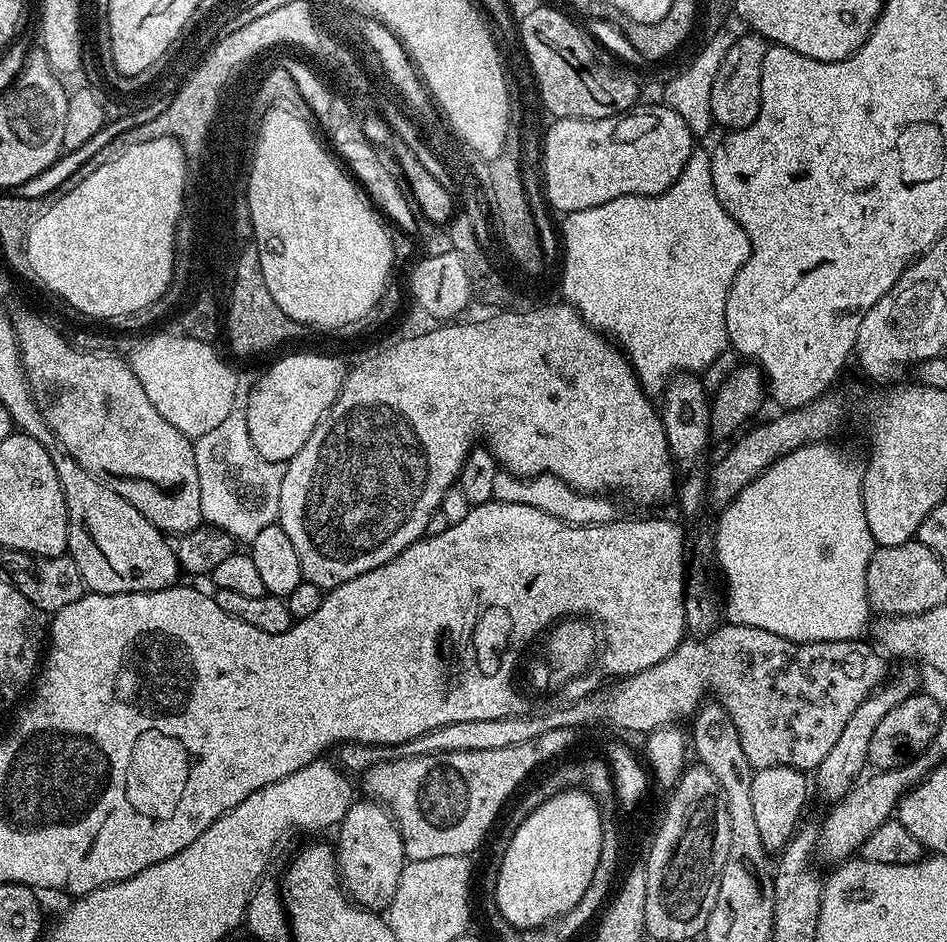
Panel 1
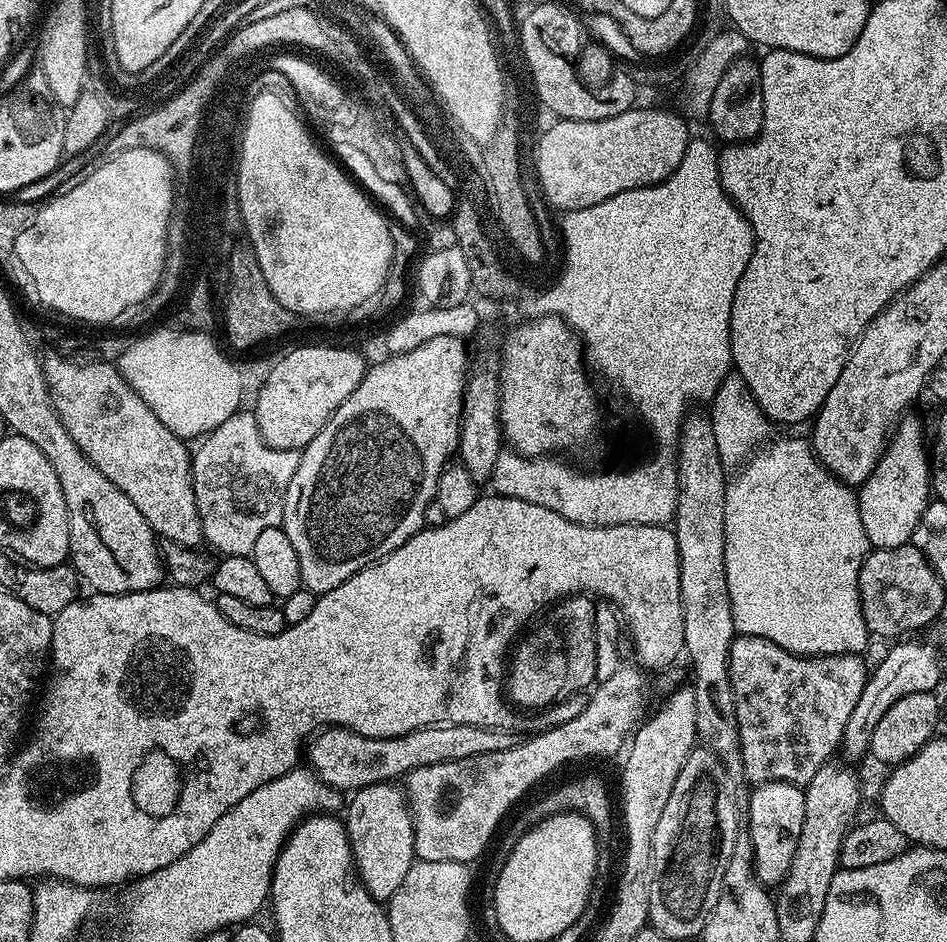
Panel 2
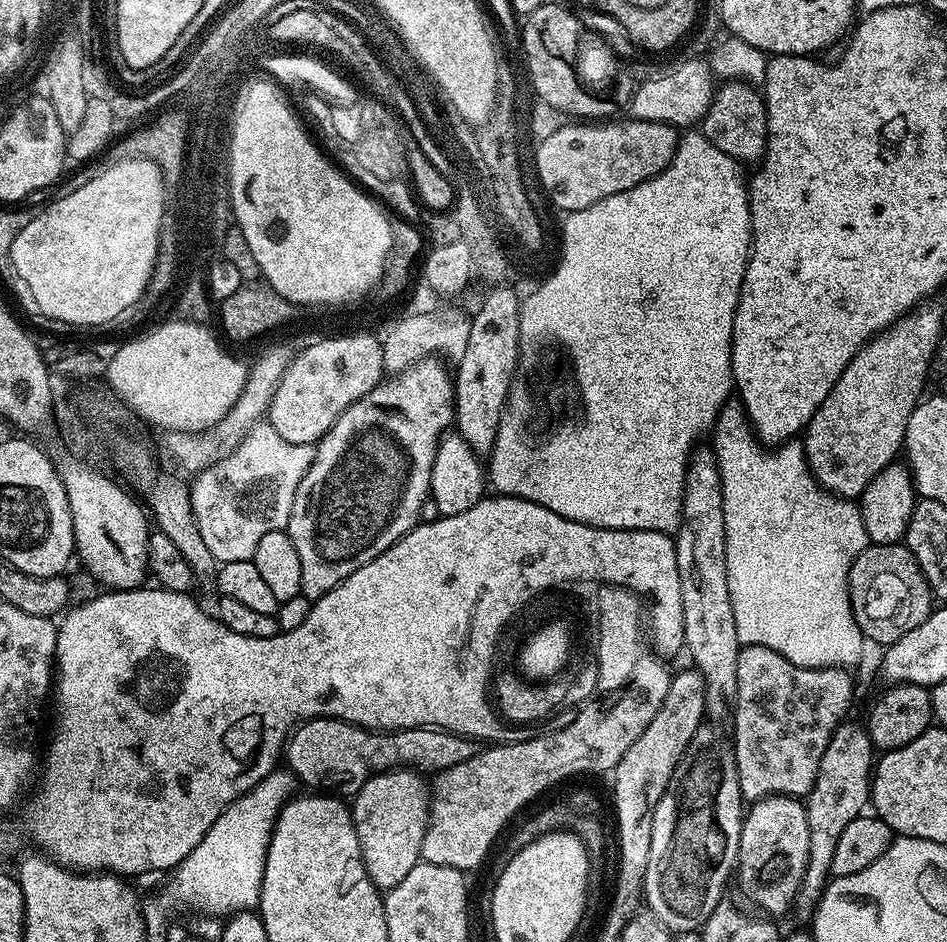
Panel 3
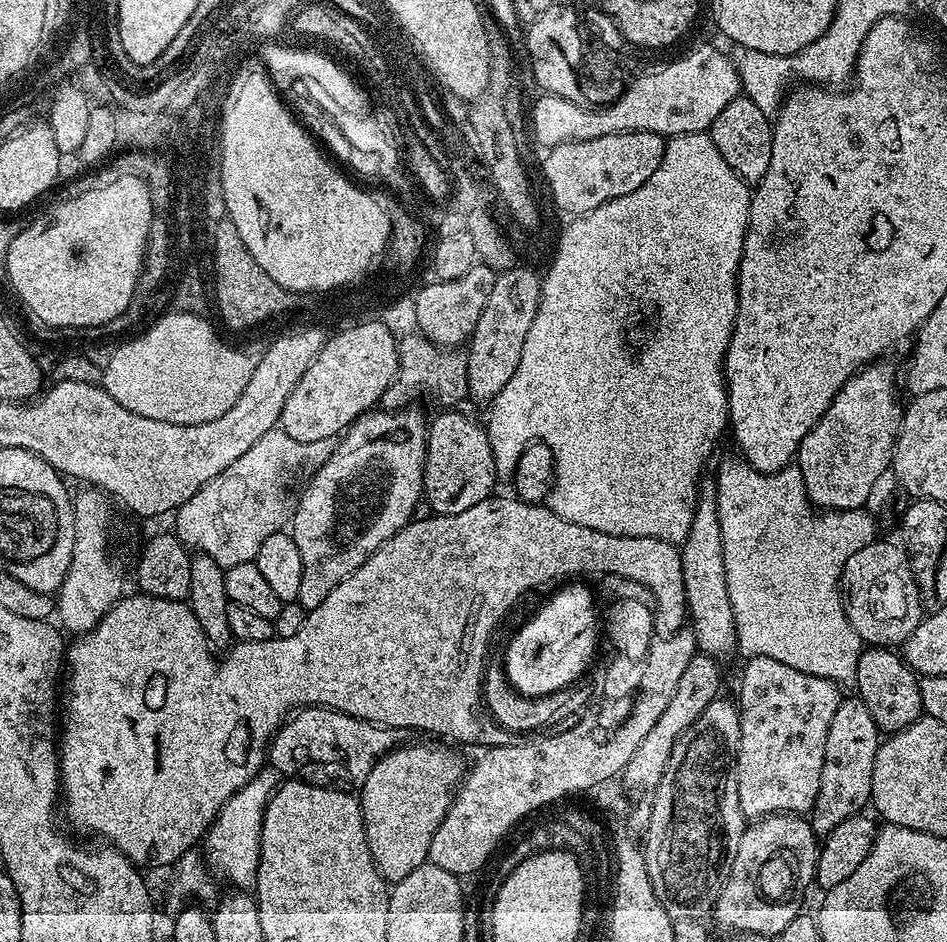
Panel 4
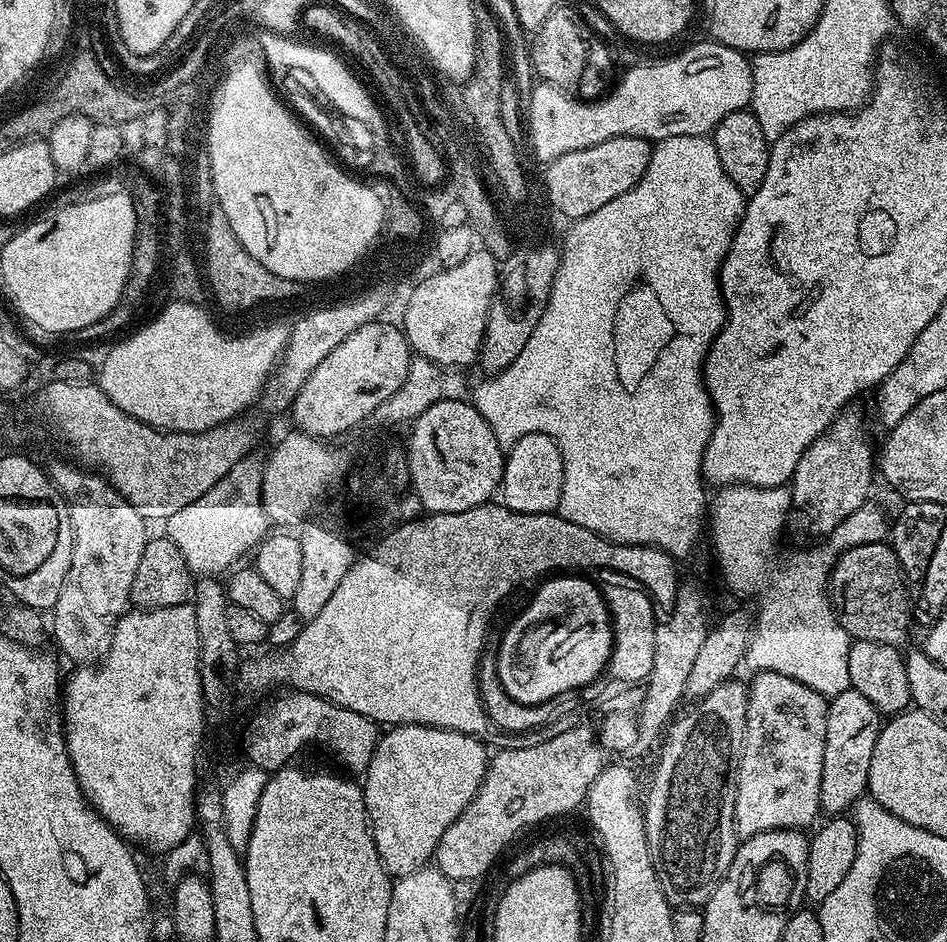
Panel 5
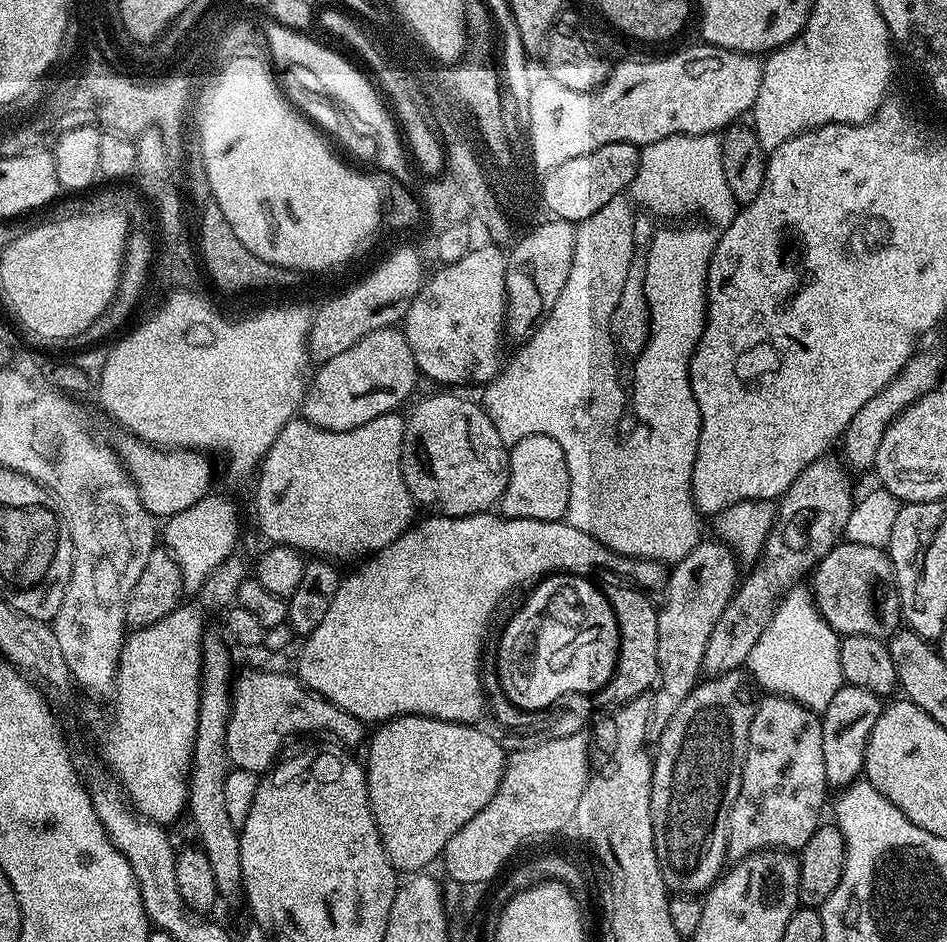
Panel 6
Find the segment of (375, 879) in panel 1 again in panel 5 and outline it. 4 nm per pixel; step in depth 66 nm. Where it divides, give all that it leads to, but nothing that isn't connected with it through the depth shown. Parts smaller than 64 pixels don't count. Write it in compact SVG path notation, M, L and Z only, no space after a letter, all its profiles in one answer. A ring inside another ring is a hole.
M398 724L389 727L387 731L381 735L379 742L376 744L374 754L370 758L370 766L362 773L362 787L364 789L364 801L366 802L366 814L368 815L368 823L372 826L372 837L374 838L374 846L378 846L378 854L384 863L384 869L388 871L388 875L393 878L399 878L418 871L419 868L425 867L435 857L438 842L442 842L442 834L446 834L446 830L450 830L450 826L462 814L462 810L466 806L470 806L470 802L475 798L480 783L484 781L484 775L488 769L490 752L484 749L485 741L475 736L467 736L461 732L454 730L442 730L441 728L431 728L430 726L422 726L421 724Z

